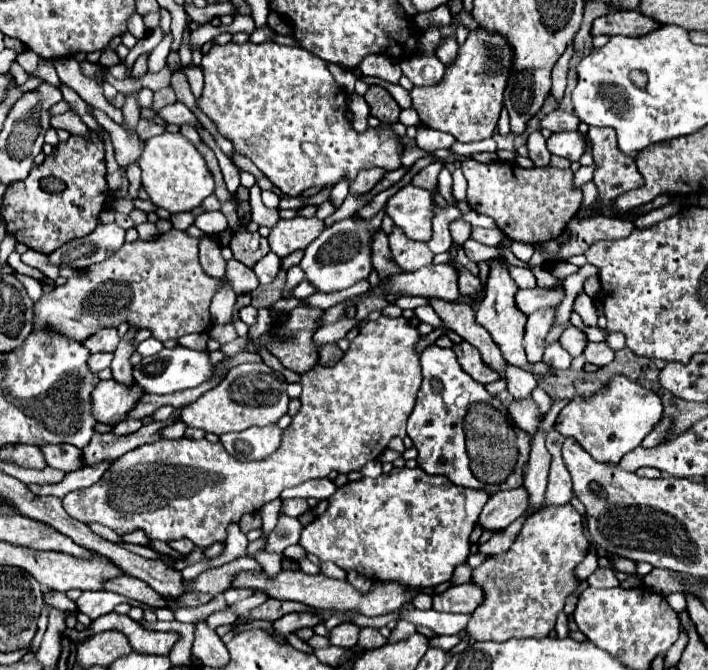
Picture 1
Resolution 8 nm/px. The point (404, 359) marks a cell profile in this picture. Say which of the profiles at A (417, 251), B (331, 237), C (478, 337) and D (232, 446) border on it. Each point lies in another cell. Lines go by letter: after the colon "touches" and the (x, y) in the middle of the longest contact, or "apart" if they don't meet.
A: apart
B: apart
C: apart
D: touches (251, 460)

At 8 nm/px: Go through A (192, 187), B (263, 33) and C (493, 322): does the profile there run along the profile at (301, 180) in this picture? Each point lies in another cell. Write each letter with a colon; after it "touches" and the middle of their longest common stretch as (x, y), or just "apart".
A: apart
B: touches (261, 42)
C: apart

